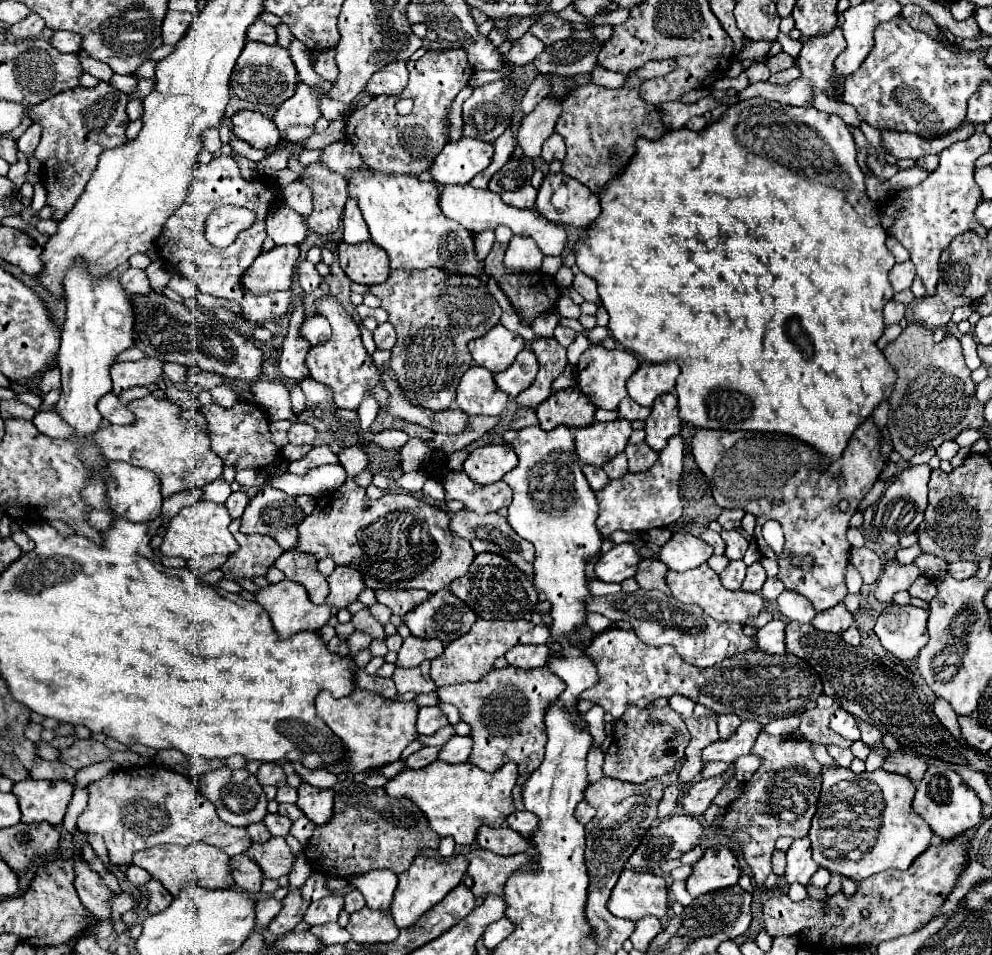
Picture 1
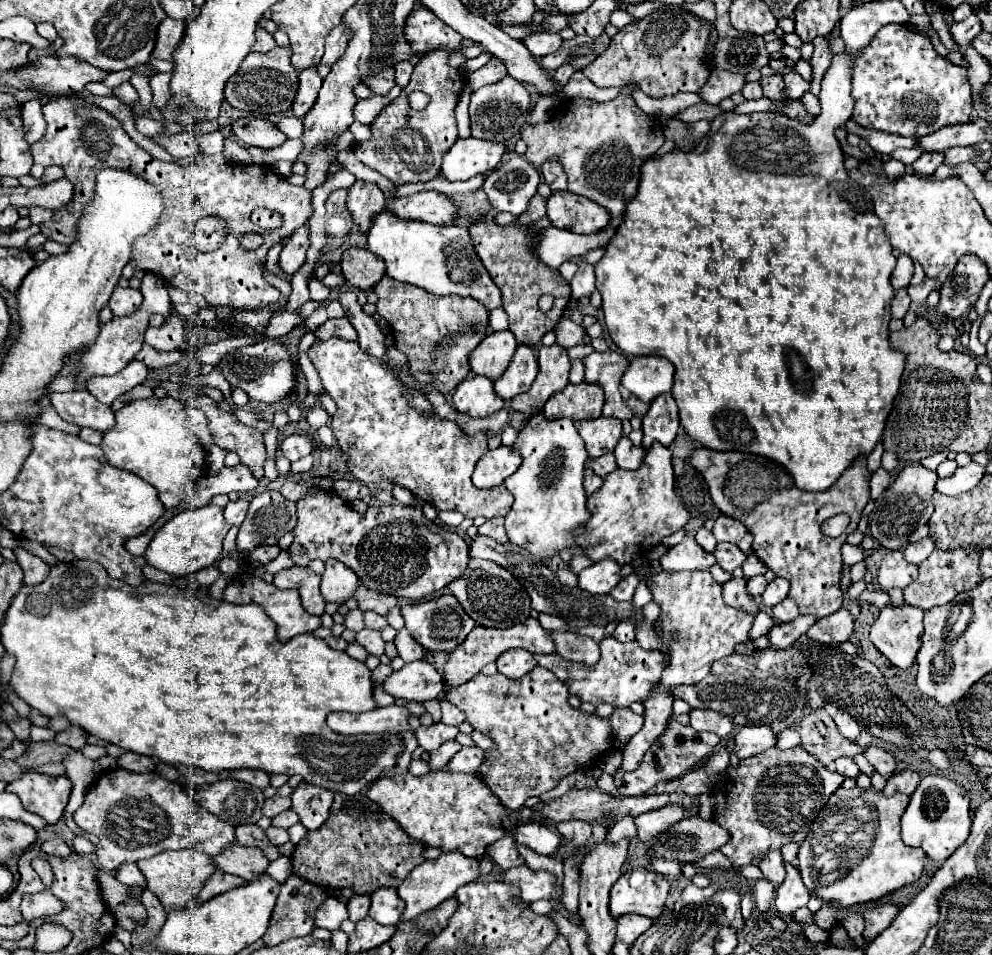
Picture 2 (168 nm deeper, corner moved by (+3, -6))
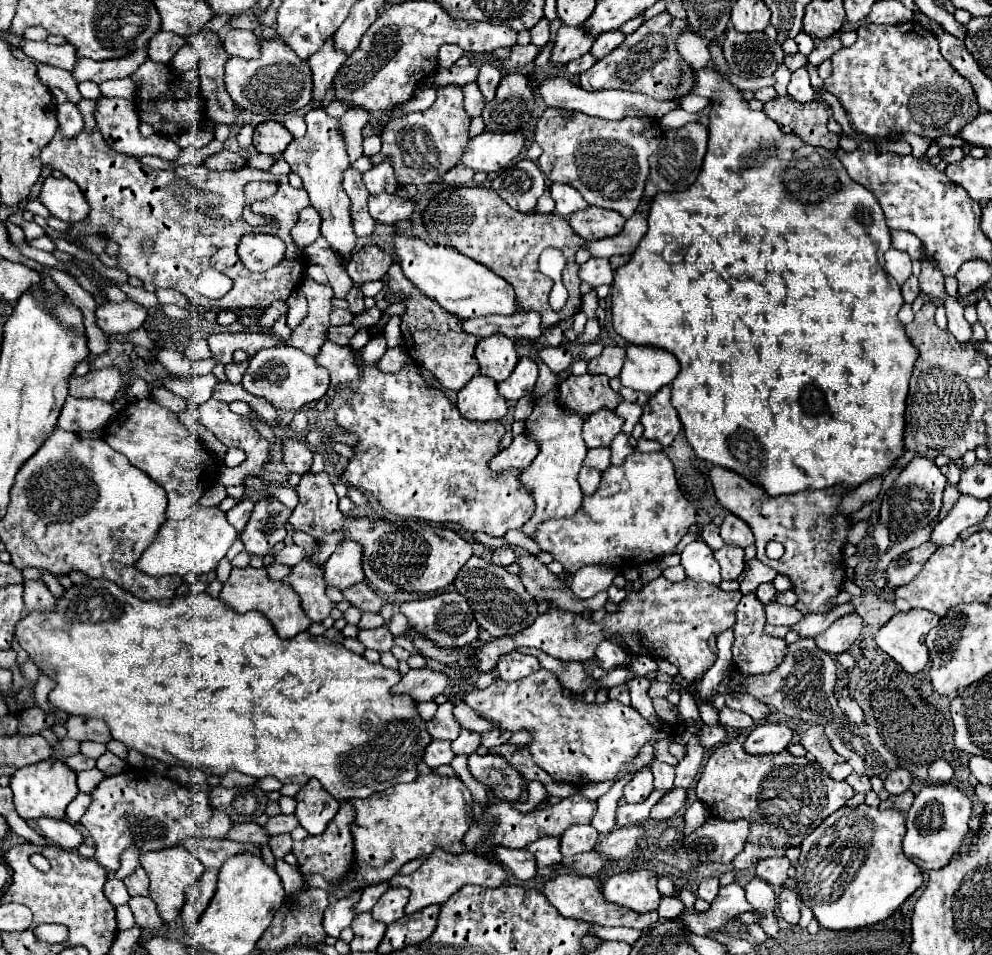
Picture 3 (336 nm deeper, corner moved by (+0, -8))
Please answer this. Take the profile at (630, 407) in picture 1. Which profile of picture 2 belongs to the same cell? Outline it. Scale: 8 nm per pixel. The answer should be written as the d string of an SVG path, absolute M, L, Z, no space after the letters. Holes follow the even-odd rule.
M620 387L620 391L622 391L622 397L624 397L624 401L628 403L628 407L638 415L638 417L644 417L646 415L646 409L648 409L648 405L646 403L642 403L636 395L632 395L632 393L628 393L626 389L622 389Z

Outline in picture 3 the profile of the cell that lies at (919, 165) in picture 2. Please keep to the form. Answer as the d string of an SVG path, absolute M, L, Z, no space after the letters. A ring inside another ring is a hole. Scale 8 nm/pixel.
M951 147L951 149L941 149L939 157L941 157L943 163L949 165L949 163L957 163L957 161L961 161L961 159L965 157L965 153L963 153L963 149L959 149L959 147Z

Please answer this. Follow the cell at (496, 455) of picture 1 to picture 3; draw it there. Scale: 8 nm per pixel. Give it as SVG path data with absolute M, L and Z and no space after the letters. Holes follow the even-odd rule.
M521 433L513 439L513 443L507 449L499 451L489 461L489 469L495 473L503 473L509 469L525 469L537 457L537 451L539 451L539 447L529 439L529 435Z

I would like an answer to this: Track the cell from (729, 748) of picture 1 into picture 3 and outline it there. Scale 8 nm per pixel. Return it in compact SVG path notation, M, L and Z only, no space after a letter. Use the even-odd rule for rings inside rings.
M765 723L751 729L743 747L751 755L773 755L787 749L793 731L783 723Z

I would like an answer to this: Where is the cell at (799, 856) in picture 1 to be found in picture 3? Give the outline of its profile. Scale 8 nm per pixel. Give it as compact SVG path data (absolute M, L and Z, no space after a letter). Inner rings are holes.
M783 889L783 893L779 895L779 913L785 921L789 921L791 925L799 923L799 913L801 909L801 897L795 889Z

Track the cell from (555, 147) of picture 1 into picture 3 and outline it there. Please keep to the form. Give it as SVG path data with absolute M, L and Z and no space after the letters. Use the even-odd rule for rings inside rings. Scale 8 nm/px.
M553 183L549 191L551 191L551 197L555 201L555 213L561 215L561 217L567 217L569 213L573 213L577 209L585 209L587 207L587 201L571 185Z

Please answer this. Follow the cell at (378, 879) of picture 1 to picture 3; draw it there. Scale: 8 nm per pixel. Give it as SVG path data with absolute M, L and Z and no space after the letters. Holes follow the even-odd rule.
M389 889L381 899L379 903L373 907L371 915L375 921L381 921L385 925L401 919L405 913L405 905L407 905L407 899L409 899L409 891L407 889Z

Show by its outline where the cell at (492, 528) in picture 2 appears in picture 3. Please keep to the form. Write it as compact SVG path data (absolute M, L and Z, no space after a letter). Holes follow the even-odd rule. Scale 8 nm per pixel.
M503 545L499 549L493 551L493 561L499 565L499 567L505 567L505 565L511 565L515 561L515 549L511 545Z

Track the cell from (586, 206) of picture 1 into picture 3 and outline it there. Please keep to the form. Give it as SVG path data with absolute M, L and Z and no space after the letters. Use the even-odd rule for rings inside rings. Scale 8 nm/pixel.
M587 207L571 213L567 217L573 233L581 239L599 239L615 235L623 229L625 219L617 211L607 211L601 207Z

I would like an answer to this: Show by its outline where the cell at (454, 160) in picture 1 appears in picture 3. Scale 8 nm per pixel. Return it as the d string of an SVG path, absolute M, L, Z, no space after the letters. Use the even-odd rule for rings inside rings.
M483 131L481 135L469 139L463 165L473 169L475 173L493 173L507 167L525 147L521 133L489 133Z

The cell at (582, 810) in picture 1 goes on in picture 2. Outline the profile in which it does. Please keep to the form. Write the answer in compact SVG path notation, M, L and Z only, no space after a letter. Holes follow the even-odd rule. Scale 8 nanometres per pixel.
M564 821L564 823L558 823L556 829L564 839L568 839L568 843L576 847L582 847L592 835L592 829L586 821Z

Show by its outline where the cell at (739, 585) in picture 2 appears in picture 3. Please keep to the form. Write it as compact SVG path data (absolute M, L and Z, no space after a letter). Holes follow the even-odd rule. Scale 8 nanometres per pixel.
M745 593L737 605L737 623L733 627L735 641L733 641L733 665L745 675L759 675L773 671L777 663L781 663L787 643L785 639L773 639L763 633L765 625L765 609L763 603L755 597L755 593Z

